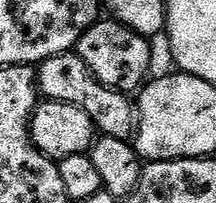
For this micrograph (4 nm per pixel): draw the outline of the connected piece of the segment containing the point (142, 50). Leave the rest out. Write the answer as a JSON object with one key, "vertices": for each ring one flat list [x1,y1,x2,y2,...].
{"vertices":[[104,17,90,29,86,29,86,33,82,33,74,50,78,57,82,57,82,61,86,61,86,69,90,69,90,73,95,79,102,81,102,85,115,91,136,93,145,82,144,74,152,63,152,47,148,43,151,43,149,36,134,33,134,29,111,17]]}

